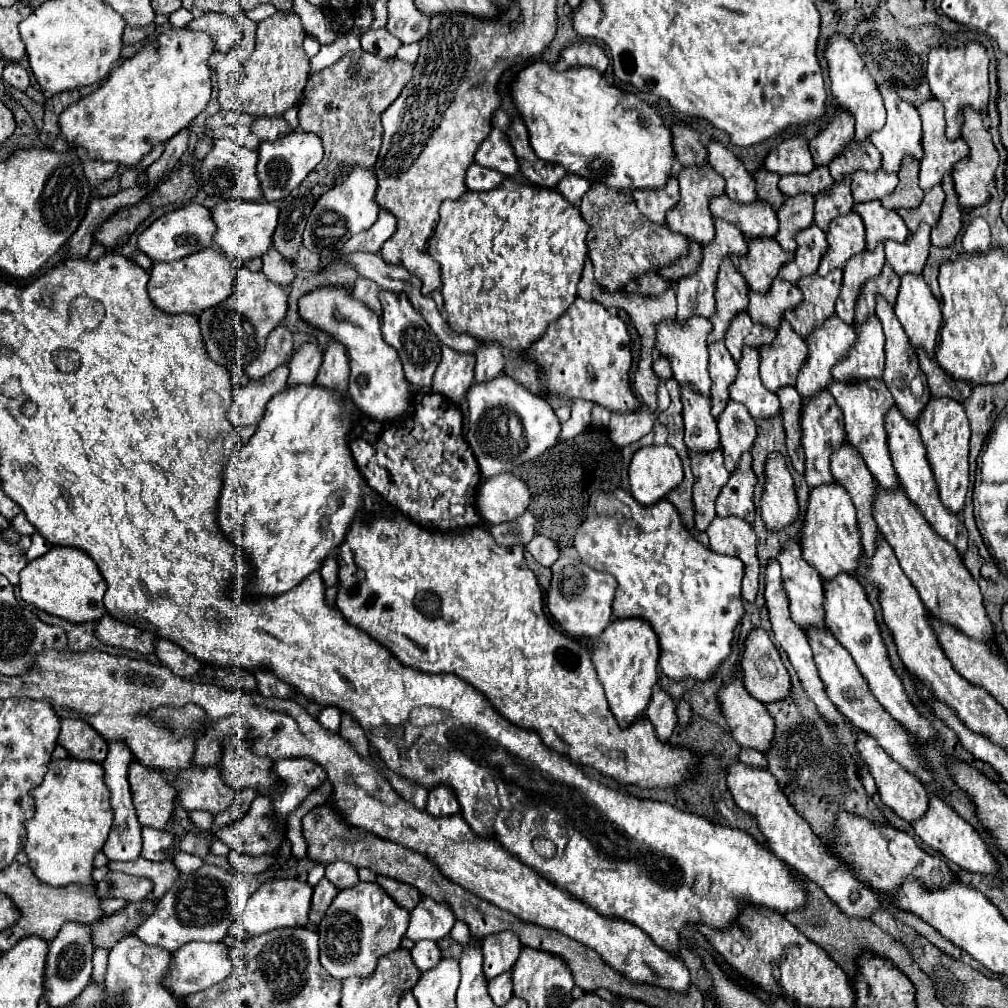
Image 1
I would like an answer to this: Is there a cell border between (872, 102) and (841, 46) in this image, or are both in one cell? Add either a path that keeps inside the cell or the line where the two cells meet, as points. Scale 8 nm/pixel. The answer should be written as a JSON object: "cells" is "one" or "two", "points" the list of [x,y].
{"cells":"one","points":[[853,76],[848,49]]}

